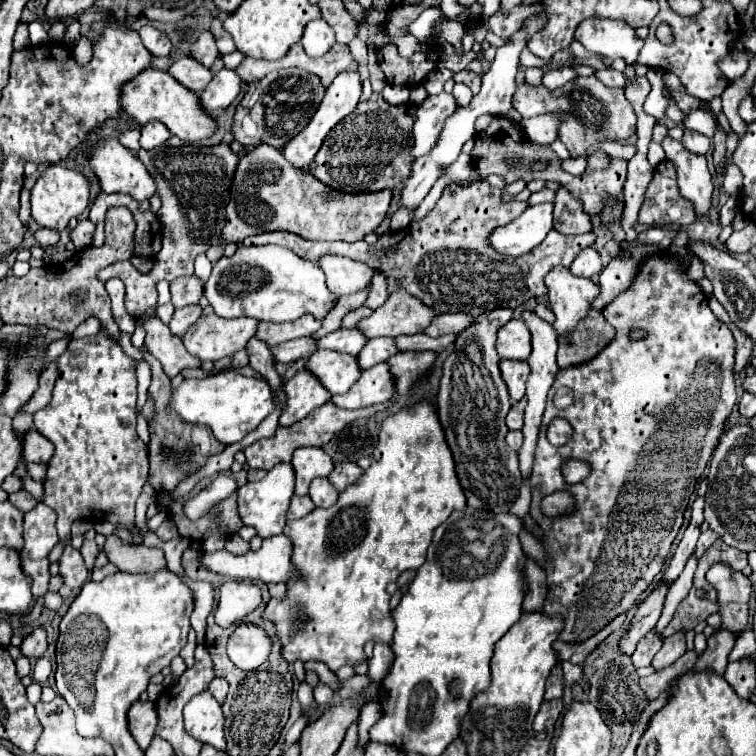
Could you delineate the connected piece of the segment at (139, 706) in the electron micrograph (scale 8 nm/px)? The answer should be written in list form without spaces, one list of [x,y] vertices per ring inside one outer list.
[[[135,702],[133,708],[129,710],[129,730],[135,738],[135,742],[147,750],[147,746],[151,744],[153,736],[155,736],[155,728],[157,728],[157,712],[153,708],[151,702]]]

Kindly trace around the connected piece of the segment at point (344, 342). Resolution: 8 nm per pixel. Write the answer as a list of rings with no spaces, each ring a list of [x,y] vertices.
[[[351,328],[351,330],[335,330],[335,332],[319,338],[317,348],[345,352],[345,354],[355,356],[365,346],[365,342],[367,342],[365,336],[361,336],[361,332],[355,332],[355,328]]]

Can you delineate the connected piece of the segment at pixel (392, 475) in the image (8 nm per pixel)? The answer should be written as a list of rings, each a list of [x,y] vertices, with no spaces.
[[[431,398],[415,402],[411,408],[401,408],[389,414],[379,430],[371,466],[363,476],[347,486],[335,506],[315,508],[311,514],[285,524],[283,534],[293,542],[293,564],[301,572],[301,580],[287,584],[287,598],[271,598],[263,618],[275,622],[277,636],[283,644],[283,658],[325,662],[333,672],[343,664],[359,664],[367,660],[363,646],[367,640],[391,642],[393,618],[389,610],[387,584],[395,582],[401,572],[417,570],[427,556],[433,530],[443,524],[453,510],[465,510],[465,494],[455,474],[453,454],[447,446],[443,426],[439,422],[437,404]]]

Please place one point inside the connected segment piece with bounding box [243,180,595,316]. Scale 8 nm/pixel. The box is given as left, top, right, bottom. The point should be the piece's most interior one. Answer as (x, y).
(443, 260)

